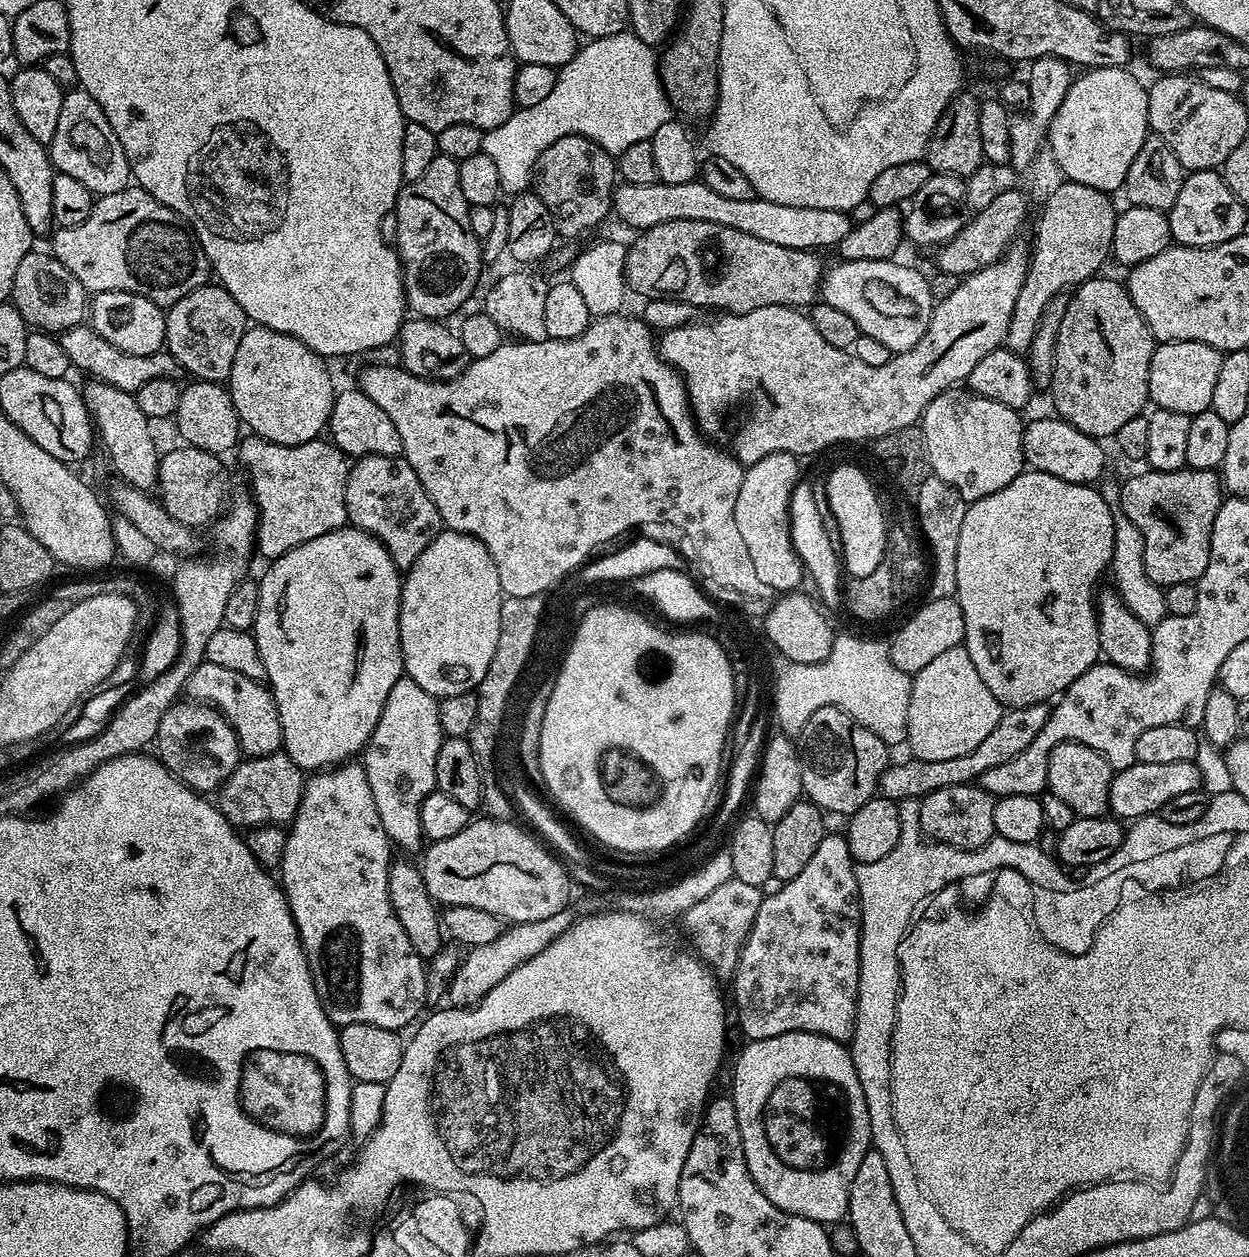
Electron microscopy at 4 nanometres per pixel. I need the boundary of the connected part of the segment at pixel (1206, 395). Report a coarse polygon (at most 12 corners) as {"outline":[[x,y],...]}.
{"outline":[[1157,343],[1148,399],[1197,416],[1212,407],[1225,353]]}

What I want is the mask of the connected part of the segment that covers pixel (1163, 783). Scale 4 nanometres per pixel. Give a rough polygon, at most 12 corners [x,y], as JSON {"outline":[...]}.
{"outline":[[1196,760],[1131,764],[1110,782],[1113,817],[1135,822],[1201,790]]}

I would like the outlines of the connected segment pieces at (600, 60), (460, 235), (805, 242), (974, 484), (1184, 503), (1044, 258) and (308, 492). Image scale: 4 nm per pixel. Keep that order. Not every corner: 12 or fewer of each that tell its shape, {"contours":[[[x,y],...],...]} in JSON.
{"contours":[[[592,38],[550,95],[484,132],[501,193],[546,146],[619,154],[674,109],[653,45]],[[436,156],[401,187],[404,303],[443,321],[486,264],[458,183]],[[695,178],[621,183],[612,212],[635,230],[714,222],[762,242],[835,249],[853,217],[725,198]],[[947,388],[918,421],[966,501],[1025,471],[1021,413]],[[1143,470],[1119,511],[1141,531],[1145,574],[1195,584],[1222,499],[1213,470]],[[1113,197],[1043,201],[1004,344],[1027,353],[1055,296],[1109,263]],[[245,435],[255,551],[345,527],[349,457]]]}

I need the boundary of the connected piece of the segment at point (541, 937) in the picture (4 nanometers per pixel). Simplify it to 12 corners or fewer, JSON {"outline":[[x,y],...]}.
{"outline":[[565,910],[467,949],[447,1003],[470,1008],[574,923]]}

